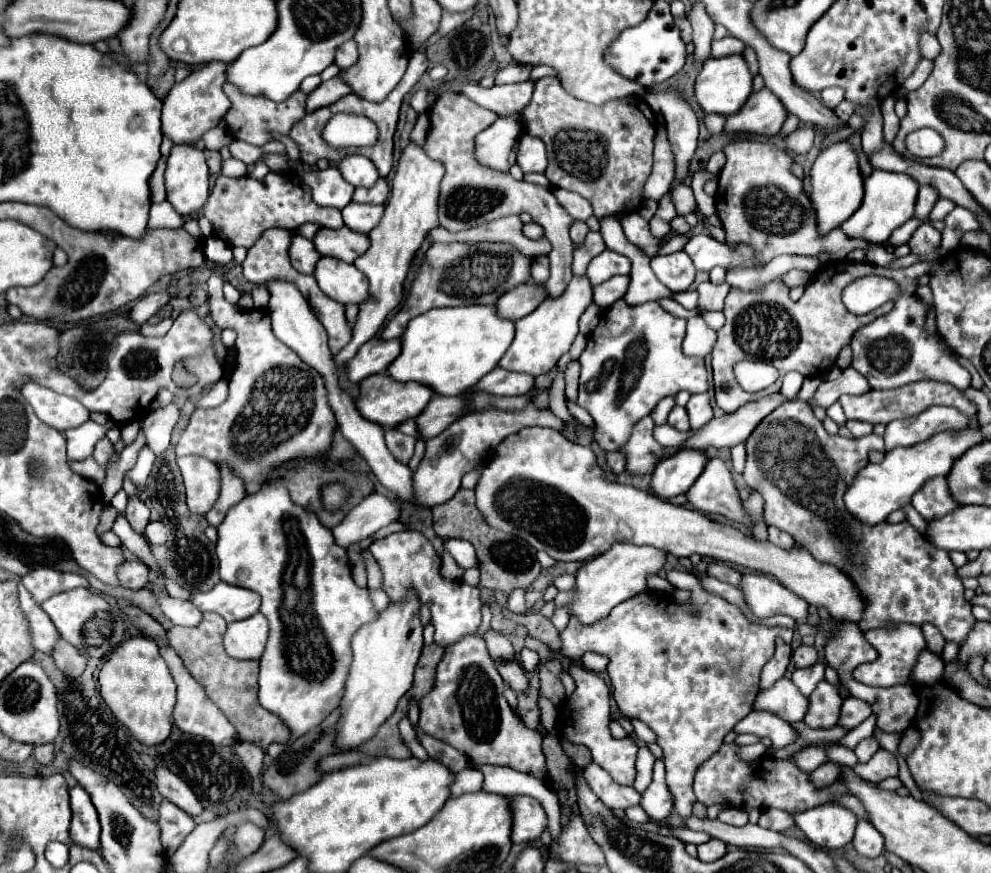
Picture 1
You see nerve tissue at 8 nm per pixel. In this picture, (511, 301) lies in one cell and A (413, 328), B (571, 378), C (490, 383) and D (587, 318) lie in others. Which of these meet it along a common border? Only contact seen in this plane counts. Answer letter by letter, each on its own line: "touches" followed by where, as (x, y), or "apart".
A: touches (502, 317)
B: apart
C: apart
D: apart

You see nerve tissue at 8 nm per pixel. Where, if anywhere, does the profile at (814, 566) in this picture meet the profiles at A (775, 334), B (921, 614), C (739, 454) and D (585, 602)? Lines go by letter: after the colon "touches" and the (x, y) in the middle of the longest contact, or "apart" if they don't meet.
A: apart
B: touches (842, 572)
C: apart
D: touches (634, 544)

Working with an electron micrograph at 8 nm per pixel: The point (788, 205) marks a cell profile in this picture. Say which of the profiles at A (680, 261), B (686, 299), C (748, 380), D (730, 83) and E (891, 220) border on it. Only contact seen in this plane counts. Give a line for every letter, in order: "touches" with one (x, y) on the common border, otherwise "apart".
A: apart
B: apart
C: apart
D: apart
E: touches (855, 237)

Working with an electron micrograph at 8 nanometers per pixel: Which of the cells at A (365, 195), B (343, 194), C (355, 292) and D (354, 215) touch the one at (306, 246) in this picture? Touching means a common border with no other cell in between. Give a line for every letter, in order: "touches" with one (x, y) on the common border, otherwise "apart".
A: apart
B: apart
C: touches (315, 265)
D: apart

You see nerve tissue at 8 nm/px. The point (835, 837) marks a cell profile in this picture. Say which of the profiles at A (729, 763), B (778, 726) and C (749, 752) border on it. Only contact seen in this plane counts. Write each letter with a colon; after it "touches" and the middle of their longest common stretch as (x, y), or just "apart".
A: touches (810, 807)
B: apart
C: apart

